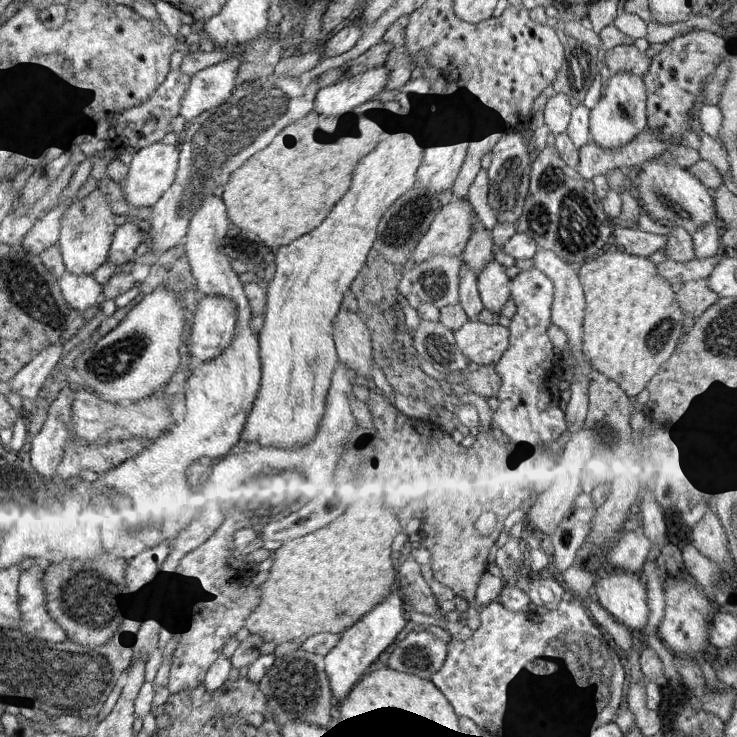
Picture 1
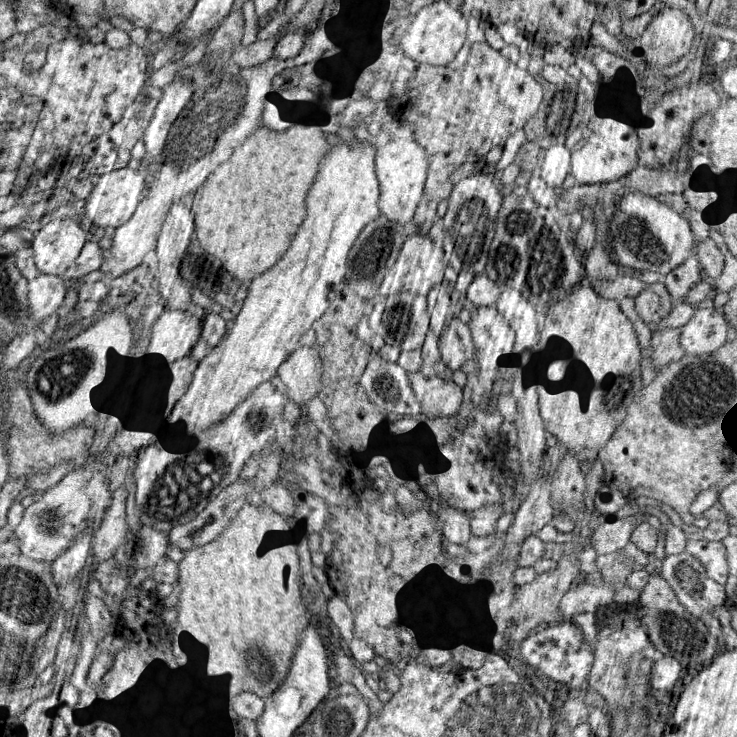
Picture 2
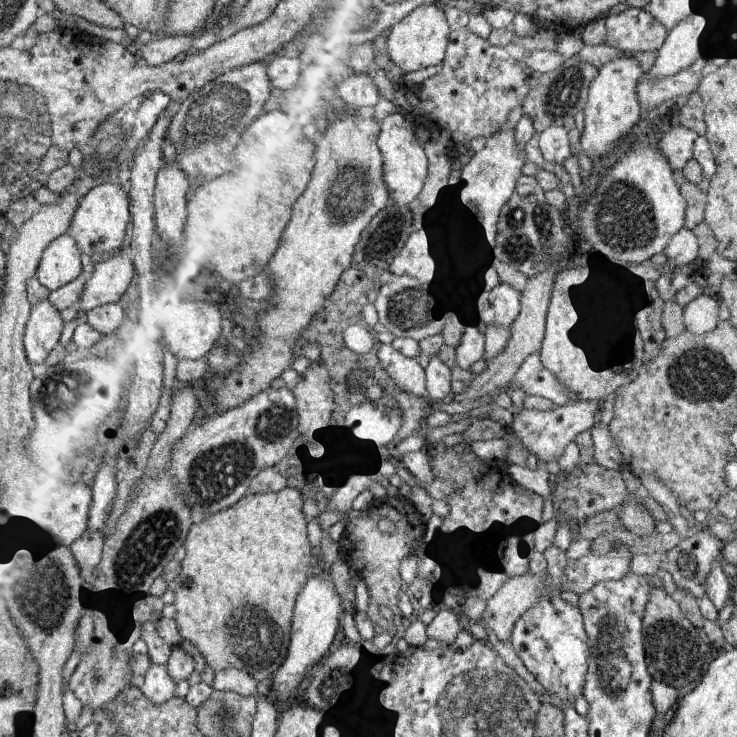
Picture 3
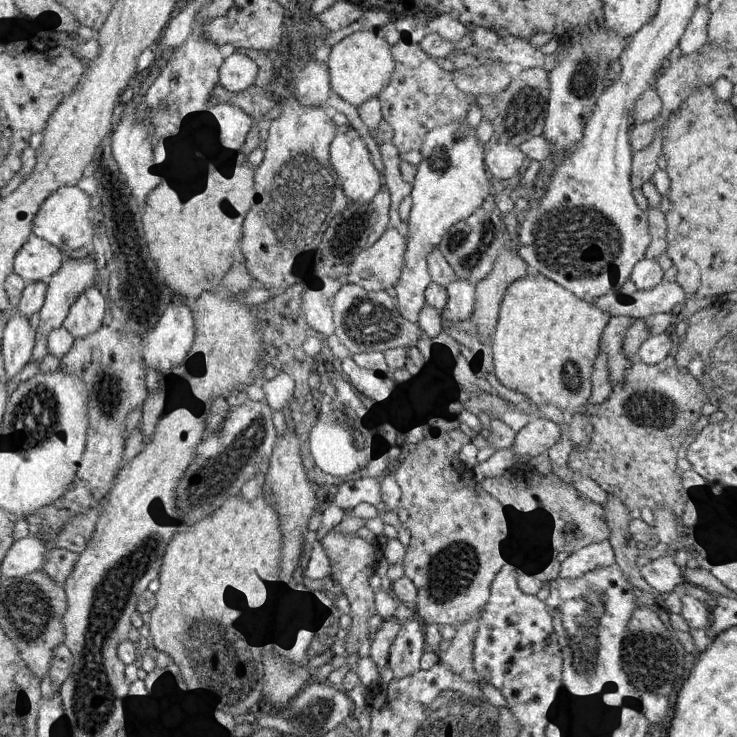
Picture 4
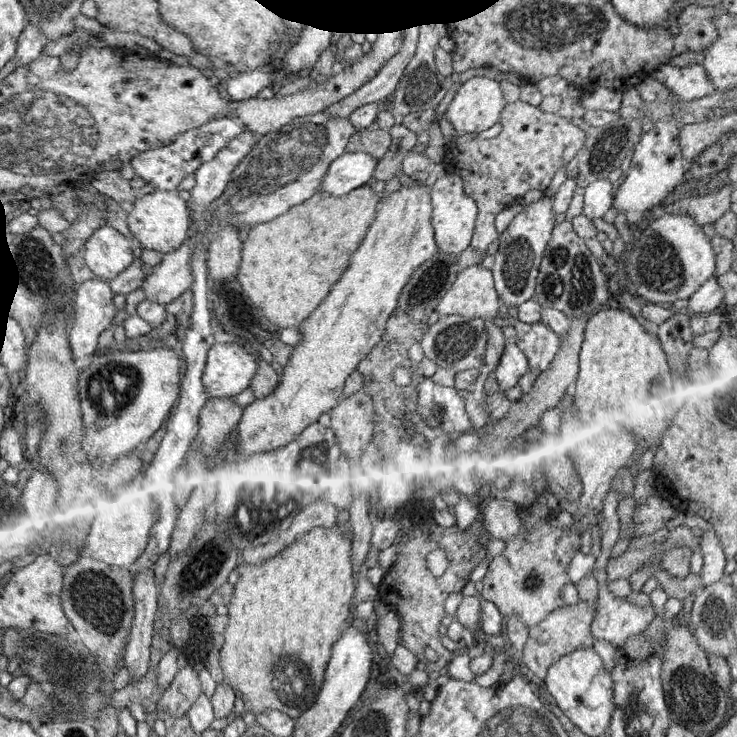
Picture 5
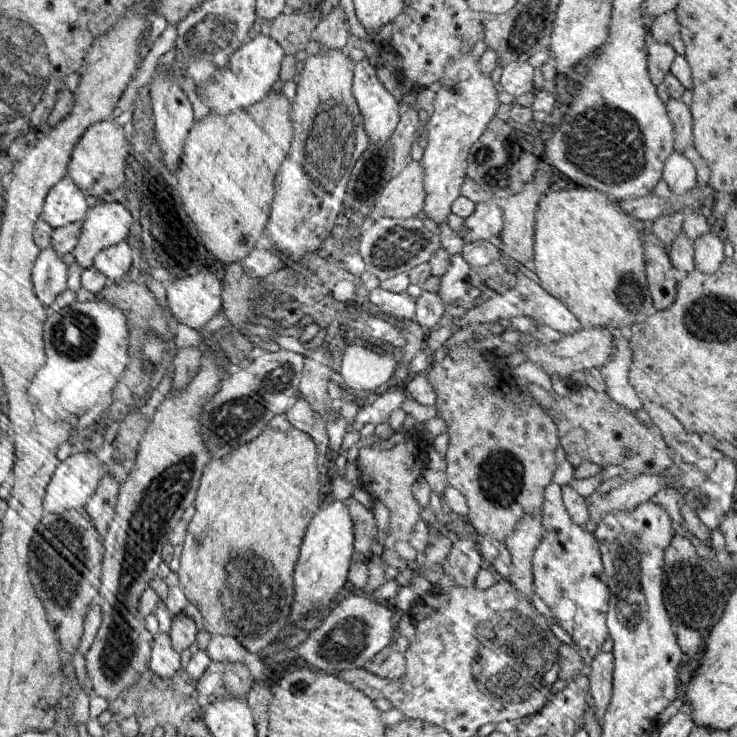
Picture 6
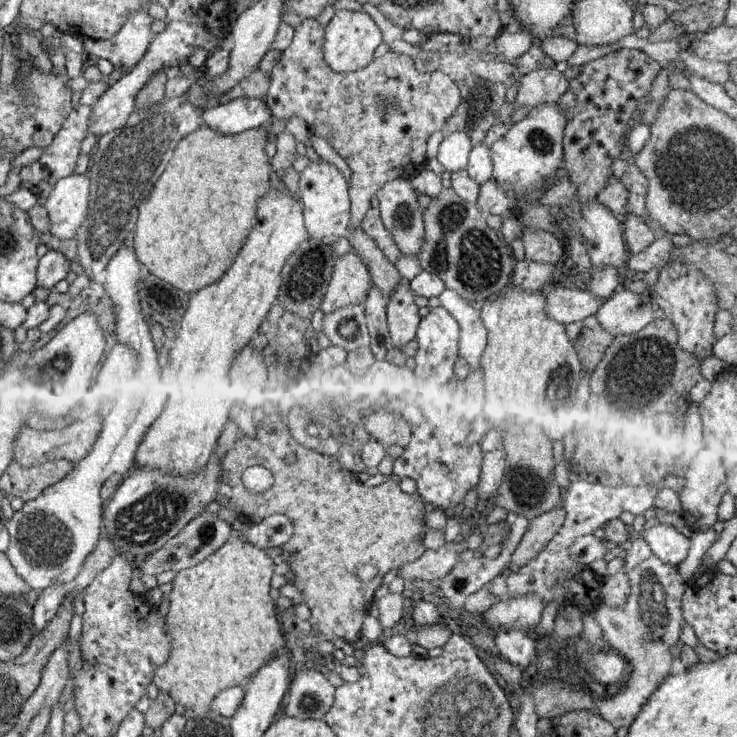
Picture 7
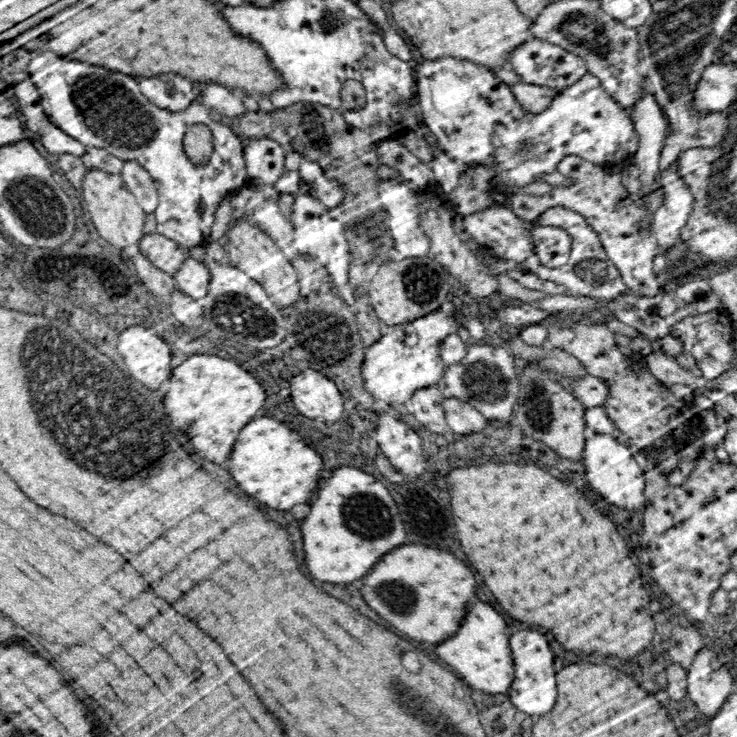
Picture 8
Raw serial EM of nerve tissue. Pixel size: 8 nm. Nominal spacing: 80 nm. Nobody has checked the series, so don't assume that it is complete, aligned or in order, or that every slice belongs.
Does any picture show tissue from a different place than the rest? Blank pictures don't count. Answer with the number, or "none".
8

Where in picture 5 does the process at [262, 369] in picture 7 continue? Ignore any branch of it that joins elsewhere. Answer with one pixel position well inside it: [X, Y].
[353, 421]

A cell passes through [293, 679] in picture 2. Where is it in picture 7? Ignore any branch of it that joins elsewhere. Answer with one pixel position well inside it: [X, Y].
[265, 690]

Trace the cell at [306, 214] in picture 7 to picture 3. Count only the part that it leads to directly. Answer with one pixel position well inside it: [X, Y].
[405, 163]

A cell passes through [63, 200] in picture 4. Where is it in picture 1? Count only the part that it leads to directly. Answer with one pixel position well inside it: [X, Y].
[152, 171]

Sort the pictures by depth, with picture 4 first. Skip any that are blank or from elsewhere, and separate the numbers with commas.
4, 6, 3, 5, 2, 1, 7

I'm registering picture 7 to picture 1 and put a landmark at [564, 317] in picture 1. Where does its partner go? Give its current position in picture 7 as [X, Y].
[467, 357]

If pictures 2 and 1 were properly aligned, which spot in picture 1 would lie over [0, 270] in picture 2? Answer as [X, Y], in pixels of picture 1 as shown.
[27, 275]

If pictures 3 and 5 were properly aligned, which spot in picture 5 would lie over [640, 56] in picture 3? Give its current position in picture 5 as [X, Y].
[687, 108]

